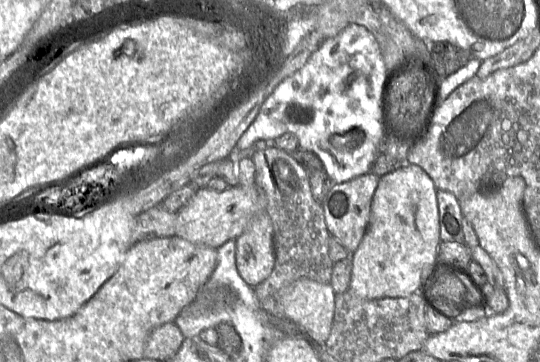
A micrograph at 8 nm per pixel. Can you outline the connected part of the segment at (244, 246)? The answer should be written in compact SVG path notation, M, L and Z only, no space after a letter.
M265 210L251 218L235 243L237 270L242 279L255 288L270 276L275 266L273 223Z

